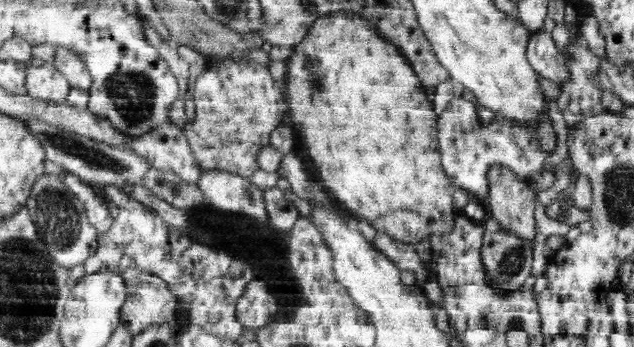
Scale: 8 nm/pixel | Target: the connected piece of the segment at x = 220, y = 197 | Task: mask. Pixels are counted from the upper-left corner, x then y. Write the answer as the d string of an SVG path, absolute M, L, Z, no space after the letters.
M208 168L200 173L198 187L204 192L206 202L219 210L230 210L230 212L242 212L244 215L252 216L260 220L267 218L264 208L263 192L251 184L246 178L220 168Z

